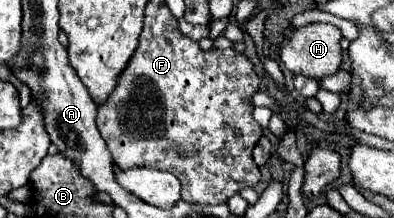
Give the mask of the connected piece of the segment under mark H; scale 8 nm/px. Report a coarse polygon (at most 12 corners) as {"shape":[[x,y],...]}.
{"shape":[[295,29],[281,47],[291,73],[321,79],[341,69],[341,33]]}

